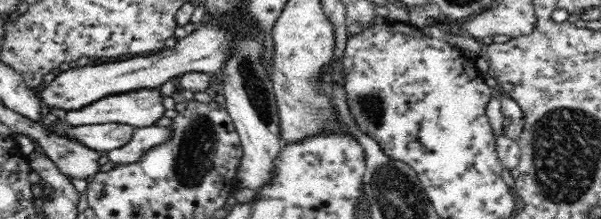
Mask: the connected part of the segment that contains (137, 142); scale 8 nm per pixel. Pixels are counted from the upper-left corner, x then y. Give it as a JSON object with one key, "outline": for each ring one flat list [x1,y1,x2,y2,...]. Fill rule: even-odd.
{"outline":[[157,126,136,128,136,132,131,137,131,140,121,148,109,151,108,159,113,166,131,164,137,162,141,156,150,148,167,142,169,138,168,128,157,128]]}

